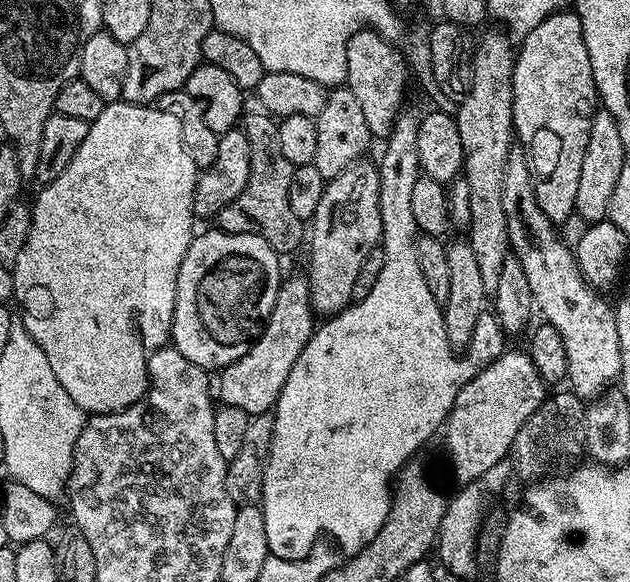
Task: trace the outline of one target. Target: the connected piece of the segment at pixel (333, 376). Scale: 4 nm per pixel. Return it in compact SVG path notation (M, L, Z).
M402 110L393 124L388 136L384 137L385 149L381 152L381 160L377 164L379 182L379 218L381 219L381 242L385 261L383 270L379 270L379 278L375 278L375 286L371 286L371 294L367 298L350 303L348 308L338 312L336 316L328 317L324 322L316 325L313 337L303 346L303 354L291 366L291 374L287 374L287 382L279 394L275 411L273 412L273 441L269 451L269 461L265 463L265 477L263 478L263 494L259 501L261 513L265 519L267 530L267 546L270 556L298 560L313 549L314 544L322 539L321 531L330 532L338 549L342 553L352 554L361 552L379 534L383 522L389 516L391 503L391 481L401 471L401 467L418 455L417 451L432 438L438 435L439 429L448 421L449 411L457 397L458 357L455 350L449 345L447 330L443 326L442 305L435 302L431 289L423 278L423 270L419 270L417 261L417 223L415 214L411 211L411 197L413 187L423 174L419 162L419 126L421 116L418 113Z

